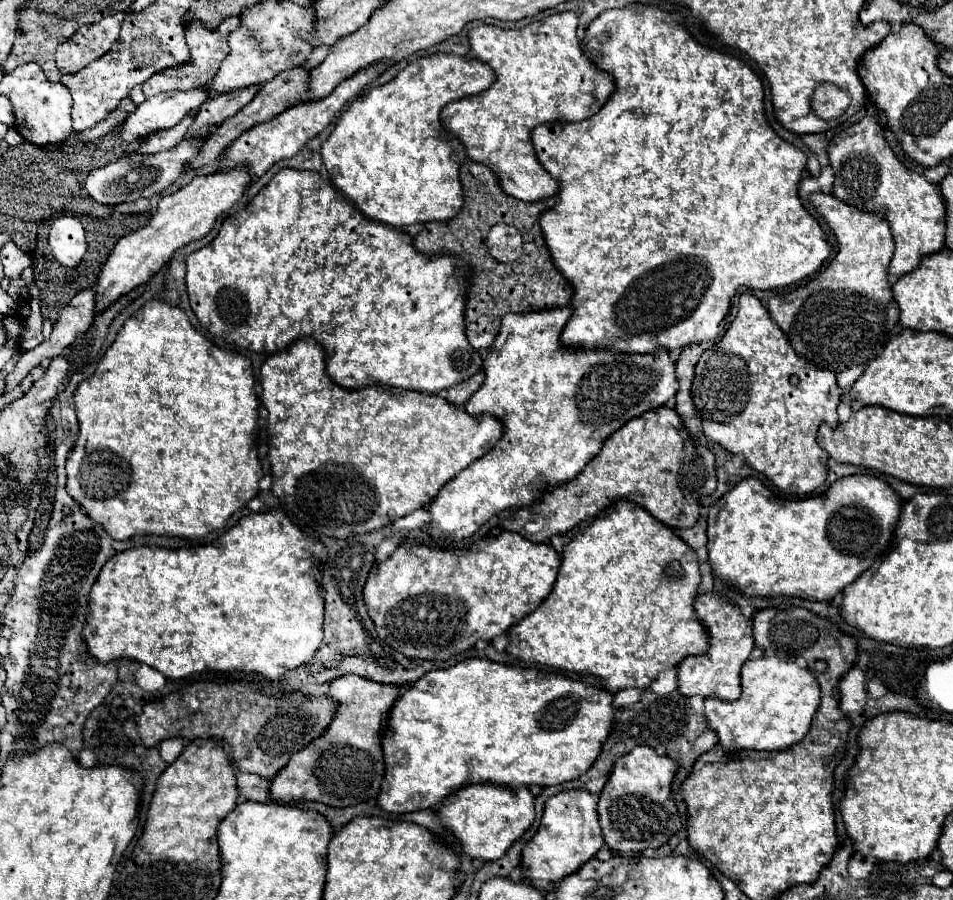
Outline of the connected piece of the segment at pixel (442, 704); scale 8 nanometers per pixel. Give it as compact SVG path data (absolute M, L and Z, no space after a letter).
M479 657L461 661L449 669L429 671L411 689L407 689L393 705L389 729L387 729L387 735L383 737L385 777L381 783L381 795L379 795L377 803L381 809L385 809L389 813L411 813L411 811L421 811L421 809L433 809L455 789L463 789L465 785L473 785L473 783L481 783L481 781L497 783L503 787L519 787L519 785L545 787L545 785L559 785L559 783L577 779L593 765L593 761L601 753L601 747L605 745L605 739L609 737L609 727L613 727L613 715L615 715L613 697L615 695L609 695L609 691L605 691L605 689L597 689L593 685L587 685L583 681L577 681L577 679L571 679L571 677L565 677L559 673L547 673L547 671L541 671L535 667L503 665L503 663L495 663L491 659L479 659Z

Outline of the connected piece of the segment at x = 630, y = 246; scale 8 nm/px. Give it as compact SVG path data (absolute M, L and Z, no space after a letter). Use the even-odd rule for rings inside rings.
M633 3L623 9L609 9L589 23L583 39L583 51L597 67L615 77L615 93L593 117L579 123L549 123L533 131L533 145L543 167L561 183L557 193L559 203L541 215L541 229L551 251L555 267L575 289L573 315L563 329L563 343L567 347L611 347L621 353L649 353L657 347L675 351L691 343L717 339L721 321L729 311L729 303L739 287L745 289L777 289L797 283L813 275L831 253L831 245L819 221L801 205L799 181L807 165L807 155L783 141L767 123L763 109L763 83L759 75L741 59L719 53L695 41L683 27L679 13L667 13L655 5Z

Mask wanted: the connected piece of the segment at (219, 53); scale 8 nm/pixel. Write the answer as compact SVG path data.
M229 17L225 19L219 29L215 31L207 31L201 23L187 23L185 27L185 35L187 35L187 45L191 49L191 63L187 65L179 65L179 67L171 67L165 69L157 75L153 75L151 79L147 79L141 89L145 93L145 97L153 97L157 93L167 93L167 91L189 91L195 87L205 85L209 79L213 79L213 75L217 75L221 61L225 59L225 55L229 55L229 45L227 45L227 35L233 33L239 27L239 17Z

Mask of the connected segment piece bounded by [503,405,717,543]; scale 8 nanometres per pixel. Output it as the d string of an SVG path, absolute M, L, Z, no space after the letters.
M663 405L657 411L647 411L625 423L603 443L603 449L575 479L559 487L547 487L547 501L541 499L523 507L517 517L503 523L503 529L517 531L523 537L529 535L535 543L545 543L583 519L596 517L612 503L610 499L639 503L669 527L693 527L699 519L699 497L711 495L717 487L715 469L713 451L693 441L677 411Z

